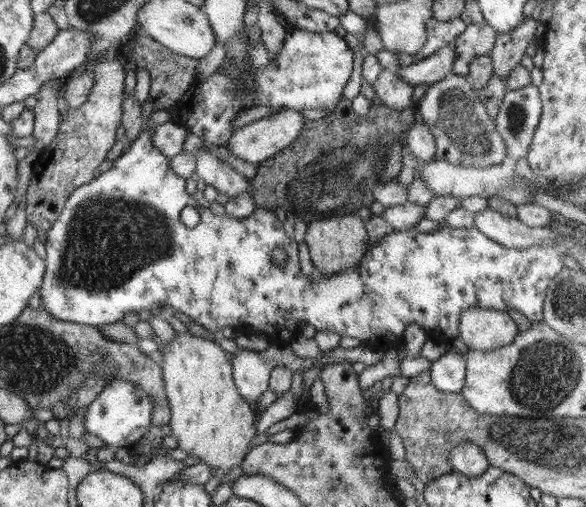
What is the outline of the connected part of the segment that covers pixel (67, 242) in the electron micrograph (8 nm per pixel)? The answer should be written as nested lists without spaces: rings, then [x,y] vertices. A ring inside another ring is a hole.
[[[153,123],[152,127],[141,130],[139,137],[112,163],[107,171],[101,173],[96,179],[85,183],[81,188],[75,189],[66,202],[65,208],[57,221],[53,223],[51,229],[47,233],[47,250],[46,271],[44,274],[43,283],[39,287],[41,299],[41,308],[51,312],[59,320],[70,321],[78,324],[88,324],[91,326],[102,327],[103,325],[111,325],[122,321],[125,315],[129,313],[137,313],[143,309],[155,309],[155,307],[163,307],[171,305],[175,311],[185,313],[198,324],[198,331],[209,336],[219,334],[219,328],[230,326],[237,334],[259,334],[260,336],[269,337],[268,344],[274,344],[278,347],[290,345],[292,339],[299,334],[301,323],[312,325],[317,331],[327,331],[338,334],[341,337],[351,337],[358,339],[362,345],[375,349],[377,341],[379,346],[385,348],[385,335],[387,335],[387,345],[393,345],[395,341],[402,340],[404,330],[409,328],[414,323],[425,331],[425,334],[433,341],[439,343],[449,343],[455,338],[459,338],[459,329],[461,313],[465,309],[475,309],[481,307],[485,309],[495,309],[497,311],[509,311],[515,309],[528,317],[531,322],[541,322],[543,319],[544,299],[550,282],[565,268],[565,257],[568,256],[568,250],[558,249],[552,245],[537,245],[529,249],[508,249],[503,245],[494,243],[489,237],[481,234],[476,228],[471,229],[454,229],[449,225],[441,225],[439,229],[431,233],[419,233],[415,228],[410,228],[406,231],[390,232],[381,242],[372,243],[367,249],[366,255],[363,257],[361,264],[357,270],[346,270],[334,274],[331,278],[323,278],[320,274],[314,274],[314,281],[308,282],[308,279],[300,271],[300,263],[297,259],[297,244],[293,237],[287,237],[283,229],[283,224],[279,221],[275,213],[256,209],[256,211],[246,219],[238,221],[235,218],[229,218],[227,215],[217,216],[210,209],[200,208],[193,196],[186,191],[185,181],[183,177],[175,173],[169,164],[169,158],[161,153],[159,149],[153,146],[153,135],[157,131],[159,125]],[[193,206],[198,209],[201,214],[201,221],[193,228],[187,228],[181,221],[181,211],[187,207]],[[276,247],[280,247],[287,252],[289,259],[283,267],[275,267],[271,263],[271,252]]]

